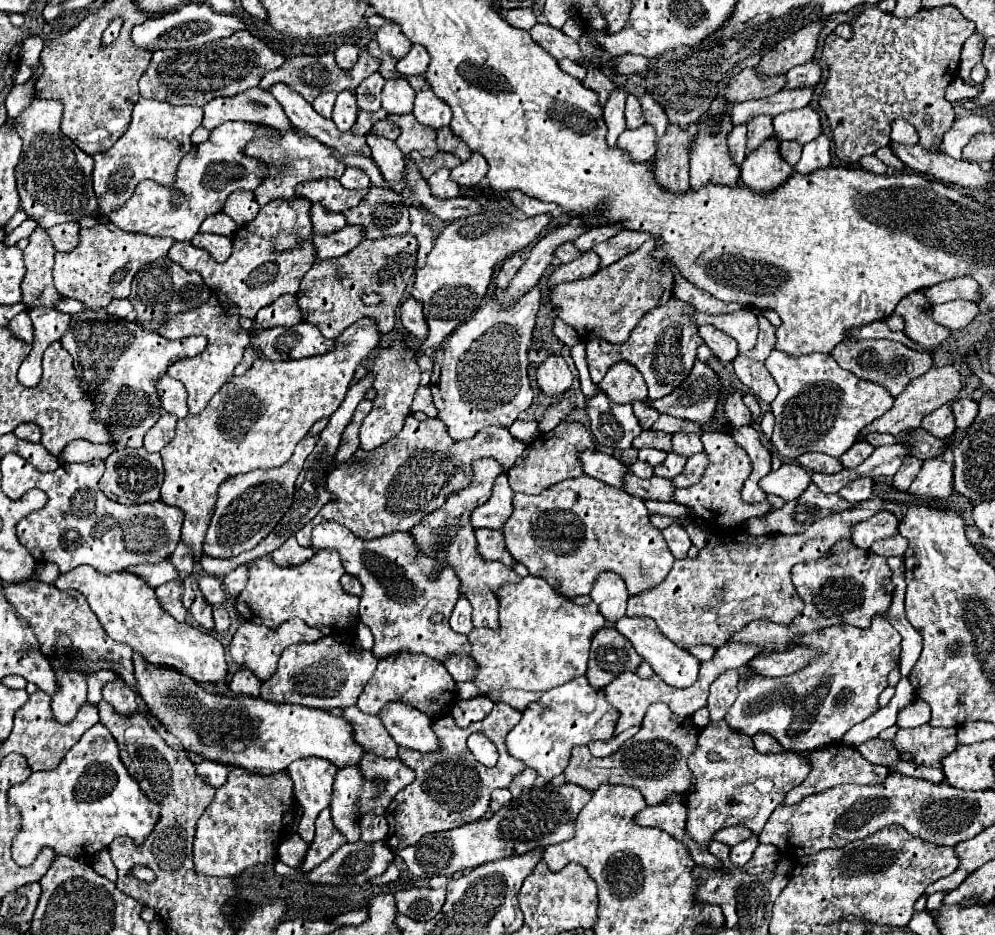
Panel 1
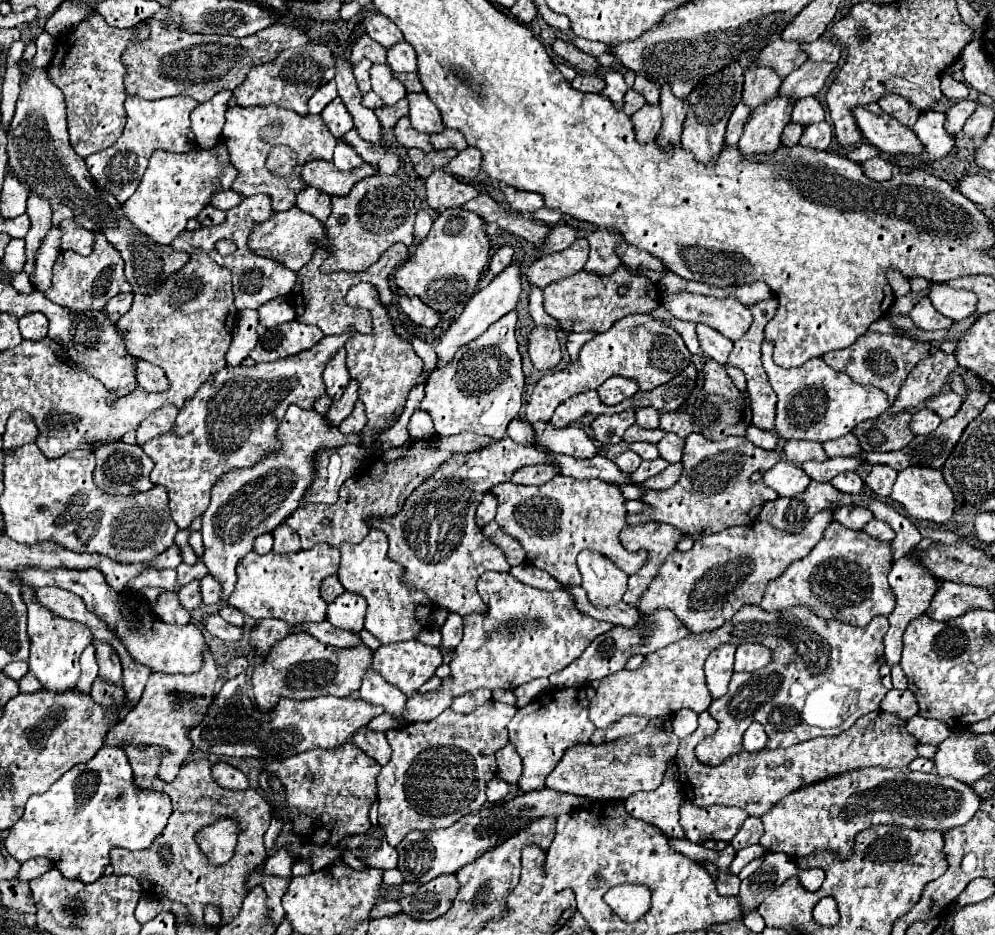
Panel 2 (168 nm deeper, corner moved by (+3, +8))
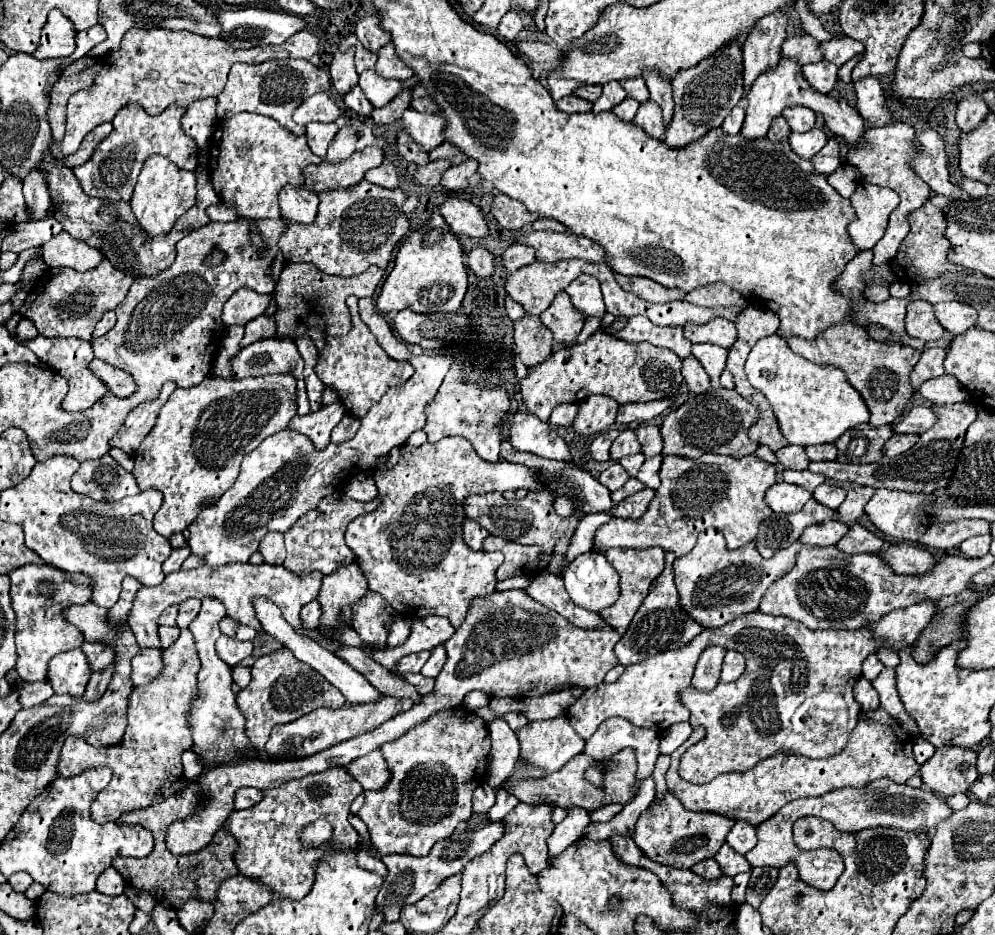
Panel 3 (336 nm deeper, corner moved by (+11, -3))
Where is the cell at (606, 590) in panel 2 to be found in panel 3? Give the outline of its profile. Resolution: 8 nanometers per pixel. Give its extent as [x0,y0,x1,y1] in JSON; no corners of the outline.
[562,551,620,611]

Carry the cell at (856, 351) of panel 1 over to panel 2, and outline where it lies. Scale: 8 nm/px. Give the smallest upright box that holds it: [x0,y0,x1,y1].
[824,332,930,402]

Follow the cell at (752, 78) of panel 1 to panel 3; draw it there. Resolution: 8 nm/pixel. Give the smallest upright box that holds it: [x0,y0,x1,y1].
[782,35,822,65]

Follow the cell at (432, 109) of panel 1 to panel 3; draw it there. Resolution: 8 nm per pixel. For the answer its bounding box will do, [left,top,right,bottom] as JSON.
[402,109,446,151]

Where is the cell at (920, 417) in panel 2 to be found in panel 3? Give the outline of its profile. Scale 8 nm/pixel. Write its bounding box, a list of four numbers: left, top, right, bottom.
[884,435,918,457]

